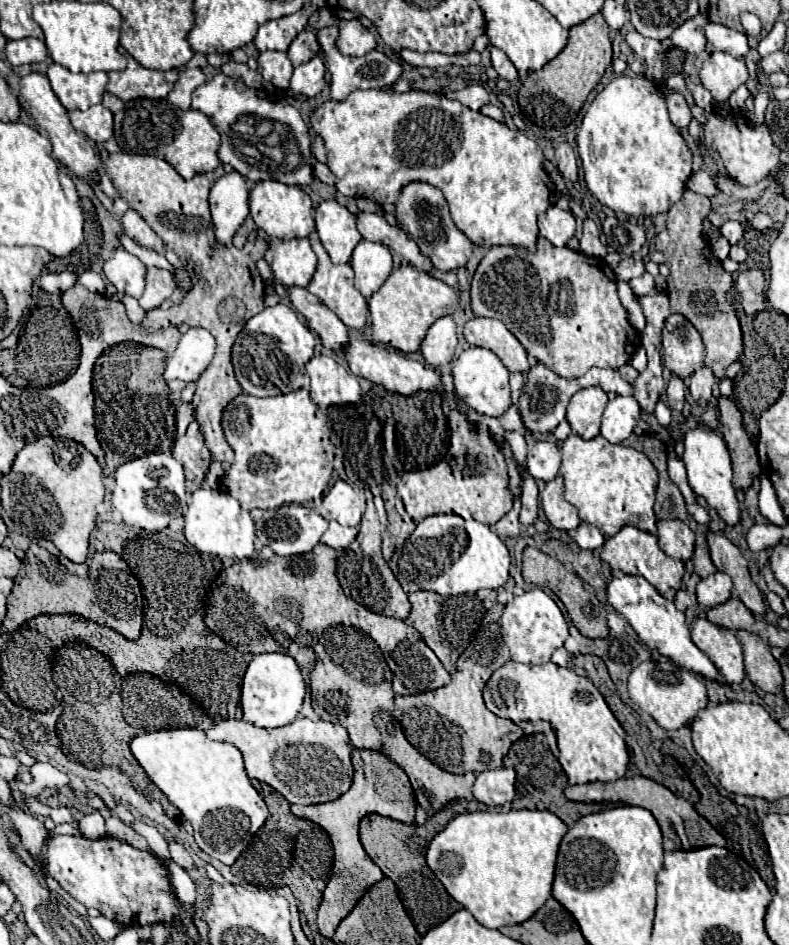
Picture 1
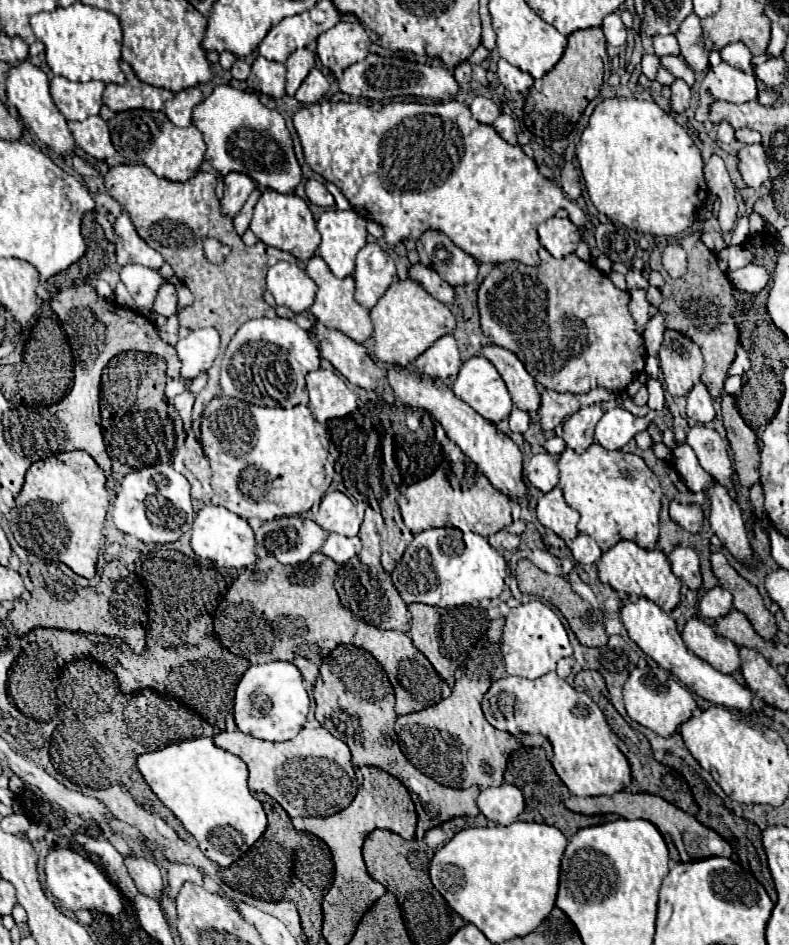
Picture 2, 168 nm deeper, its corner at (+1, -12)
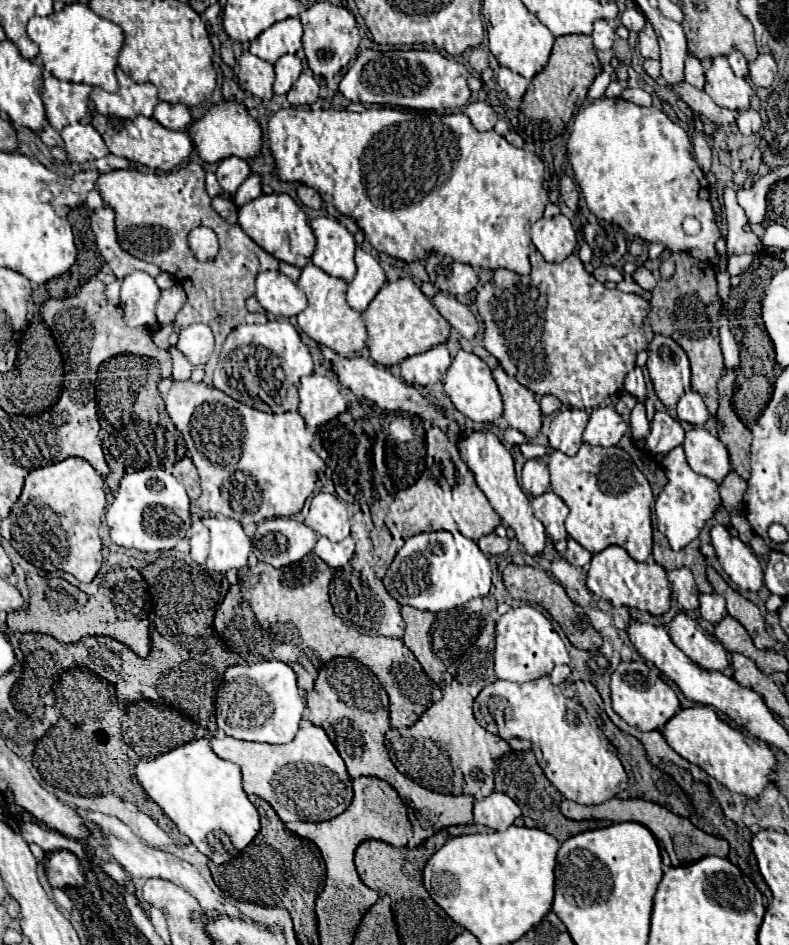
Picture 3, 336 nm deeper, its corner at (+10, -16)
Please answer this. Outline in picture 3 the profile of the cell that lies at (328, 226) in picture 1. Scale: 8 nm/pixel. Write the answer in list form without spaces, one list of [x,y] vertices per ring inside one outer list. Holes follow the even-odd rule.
[[[319,216],[311,222],[317,246],[311,262],[329,276],[351,282],[355,276],[355,240],[353,234],[337,220]]]

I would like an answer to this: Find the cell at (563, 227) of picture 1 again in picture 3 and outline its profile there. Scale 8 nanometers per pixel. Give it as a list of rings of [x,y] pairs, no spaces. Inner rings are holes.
[[[563,214],[537,220],[531,226],[531,240],[547,262],[563,262],[577,244],[573,226]]]

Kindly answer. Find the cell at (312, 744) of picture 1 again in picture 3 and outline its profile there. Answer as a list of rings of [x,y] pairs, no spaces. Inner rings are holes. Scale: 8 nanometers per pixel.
[[[307,718],[301,720],[299,732],[289,744],[273,746],[245,742],[217,732],[211,738],[211,748],[219,758],[241,766],[243,790],[248,796],[255,795],[267,800],[283,822],[331,820],[351,804],[351,776],[347,774],[343,758],[323,728],[313,726]]]

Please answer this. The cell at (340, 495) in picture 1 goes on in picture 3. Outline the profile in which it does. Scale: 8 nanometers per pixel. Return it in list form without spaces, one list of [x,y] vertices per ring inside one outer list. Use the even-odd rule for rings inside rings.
[[[319,492],[311,500],[311,508],[305,518],[305,524],[309,528],[313,528],[317,534],[321,534],[333,542],[339,542],[349,536],[347,508],[333,494]]]

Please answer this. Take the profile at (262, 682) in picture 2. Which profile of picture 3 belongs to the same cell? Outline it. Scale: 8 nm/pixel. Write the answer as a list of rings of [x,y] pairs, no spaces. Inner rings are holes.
[[[275,660],[227,668],[215,700],[217,726],[227,736],[267,744],[291,742],[297,734],[303,708],[305,704],[297,690],[295,672],[291,670],[289,664]]]

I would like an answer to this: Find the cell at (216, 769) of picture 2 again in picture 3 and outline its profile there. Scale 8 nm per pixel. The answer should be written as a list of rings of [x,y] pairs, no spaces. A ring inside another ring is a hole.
[[[205,738],[177,746],[157,758],[137,762],[135,776],[137,776],[139,784],[143,786],[143,790],[177,824],[179,832],[183,832],[195,844],[195,848],[201,854],[205,854],[209,860],[213,860],[213,864],[217,864],[217,866],[231,860],[231,856],[241,852],[259,834],[259,814],[241,788],[241,768],[233,762],[219,758],[211,750],[209,740],[205,740]]]

